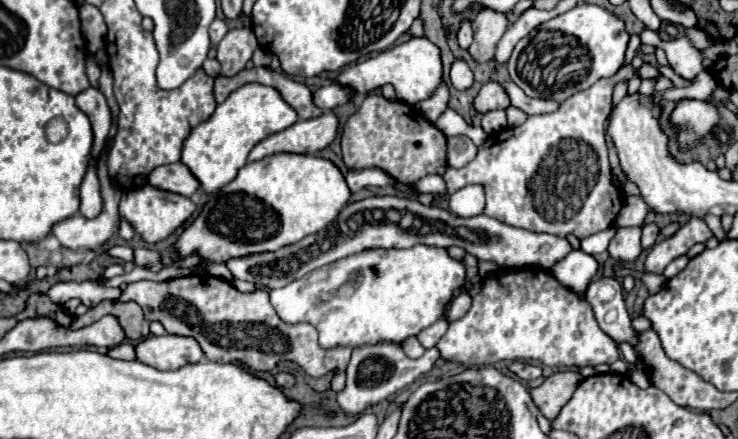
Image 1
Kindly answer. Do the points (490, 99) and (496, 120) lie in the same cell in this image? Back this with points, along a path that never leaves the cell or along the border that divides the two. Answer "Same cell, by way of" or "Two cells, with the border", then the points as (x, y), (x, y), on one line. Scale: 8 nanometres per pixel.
Two cells, with the border (483, 114), (488, 113), (488, 111), (505, 110)

